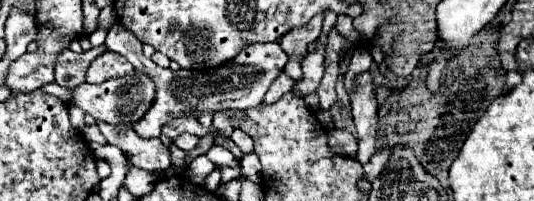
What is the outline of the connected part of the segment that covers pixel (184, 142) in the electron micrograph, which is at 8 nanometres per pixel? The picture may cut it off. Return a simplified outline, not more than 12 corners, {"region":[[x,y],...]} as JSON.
{"region":[[187,132],[175,138],[181,150],[191,152],[197,148],[199,138]]}

